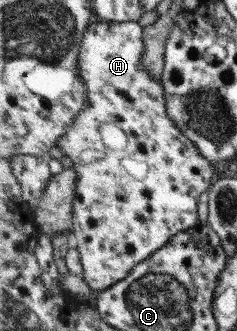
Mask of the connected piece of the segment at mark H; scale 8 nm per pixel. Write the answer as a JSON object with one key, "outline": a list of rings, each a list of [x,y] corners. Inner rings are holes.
{"outline":[[[96,19],[95,22],[90,24],[88,30],[85,31],[78,58],[81,76],[88,88],[88,104],[87,107],[81,109],[81,112],[76,116],[72,125],[68,126],[66,135],[56,144],[56,146],[60,146],[62,152],[73,162],[73,168],[78,174],[77,196],[74,202],[73,232],[71,235],[74,247],[81,254],[81,261],[84,267],[84,281],[94,292],[110,289],[120,280],[127,278],[127,276],[132,274],[133,268],[136,268],[137,265],[144,262],[149,256],[155,254],[155,252],[160,251],[160,248],[163,248],[173,236],[184,231],[189,231],[198,223],[202,222],[198,210],[199,199],[203,193],[210,190],[215,182],[215,176],[217,176],[215,174],[215,166],[213,166],[214,162],[209,162],[206,156],[200,154],[200,150],[196,147],[196,144],[192,140],[189,140],[184,135],[184,132],[181,132],[181,129],[176,125],[176,120],[173,120],[172,116],[169,116],[168,105],[165,100],[165,87],[162,85],[161,78],[156,78],[156,76],[152,75],[152,72],[148,72],[148,68],[144,68],[144,64],[141,62],[144,50],[144,27],[138,21],[111,23],[110,21]],[[103,122],[117,122],[129,134],[131,144],[129,144],[129,148],[125,152],[115,152],[115,150],[111,150],[111,148],[105,146],[105,142],[103,142],[103,138],[99,134],[99,126]]]}

